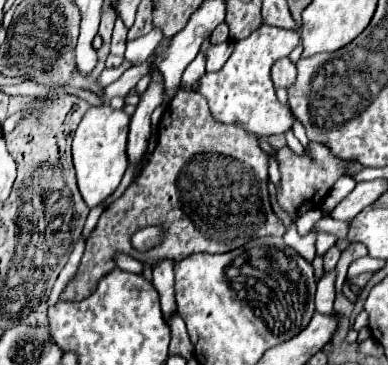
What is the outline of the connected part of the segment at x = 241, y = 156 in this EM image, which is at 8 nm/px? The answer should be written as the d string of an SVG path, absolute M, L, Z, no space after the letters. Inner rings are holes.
M178 91L176 97L166 107L160 125L158 125L158 147L150 155L142 173L134 179L134 183L124 191L120 199L116 199L102 215L90 237L86 239L86 249L80 261L76 275L70 279L60 299L78 301L88 297L98 279L114 269L114 255L126 253L138 261L146 261L154 265L156 261L168 259L184 259L192 253L226 253L238 249L252 239L264 235L284 235L284 225L274 215L268 199L268 155L258 147L258 137L246 133L238 125L226 125L212 119L206 99L196 91ZM142 227L162 227L160 243L148 251L134 251L130 245L130 237Z

